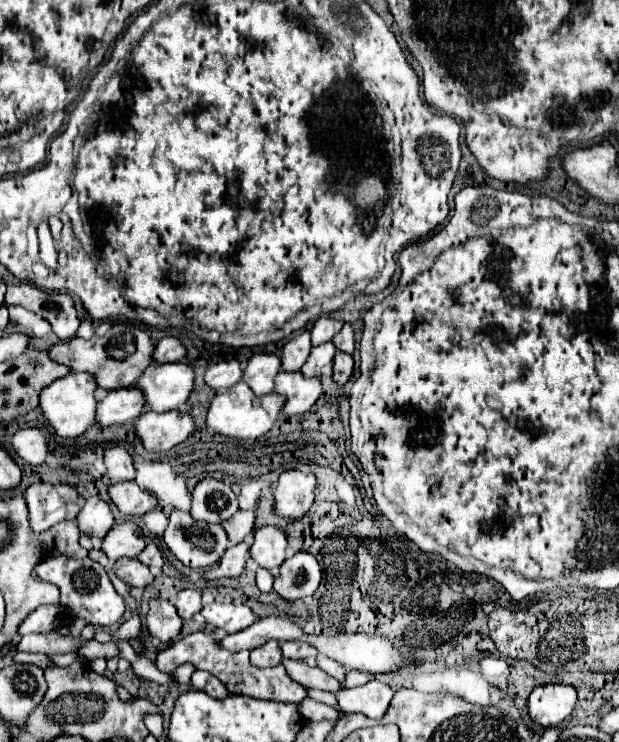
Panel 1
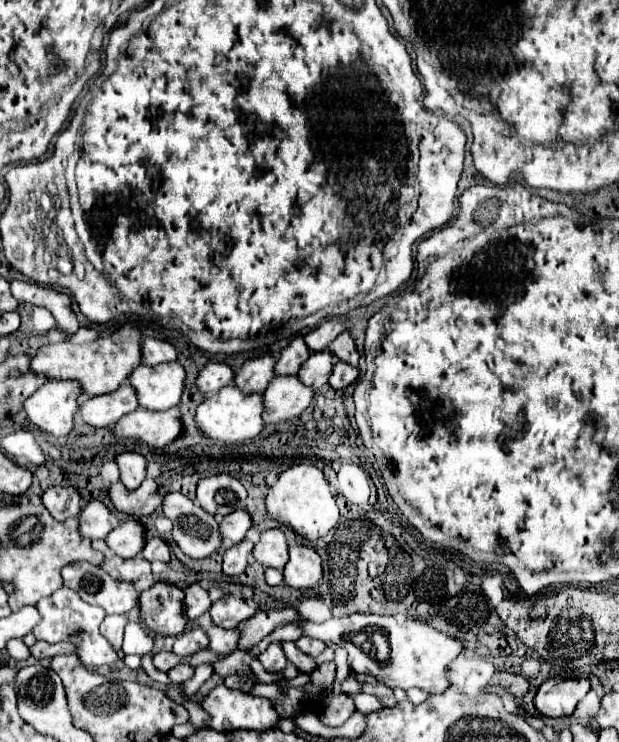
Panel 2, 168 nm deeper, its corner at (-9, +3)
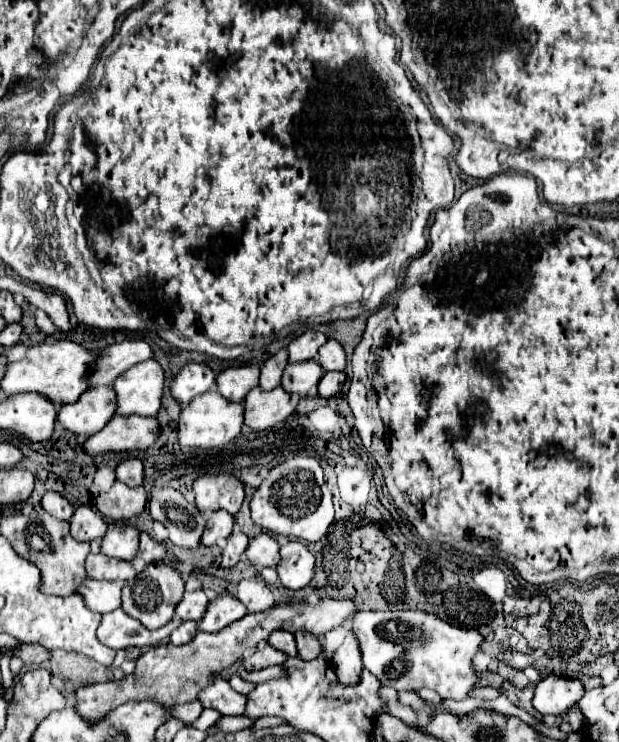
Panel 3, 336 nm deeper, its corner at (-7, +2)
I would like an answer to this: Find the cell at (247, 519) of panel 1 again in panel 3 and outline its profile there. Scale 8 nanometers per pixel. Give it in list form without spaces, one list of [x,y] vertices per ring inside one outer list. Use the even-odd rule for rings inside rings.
[[[216,510],[216,514],[210,514],[206,518],[206,528],[202,534],[202,544],[204,546],[218,546],[223,549],[227,544],[228,536],[232,532],[234,526],[234,518],[224,512],[224,510]]]

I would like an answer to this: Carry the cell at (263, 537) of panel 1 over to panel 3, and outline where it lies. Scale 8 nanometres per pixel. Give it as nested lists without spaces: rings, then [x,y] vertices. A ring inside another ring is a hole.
[[[262,532],[262,534],[258,534],[256,538],[250,540],[250,544],[246,548],[246,558],[256,568],[264,568],[264,566],[274,568],[280,560],[278,548],[280,548],[278,542],[268,532]]]

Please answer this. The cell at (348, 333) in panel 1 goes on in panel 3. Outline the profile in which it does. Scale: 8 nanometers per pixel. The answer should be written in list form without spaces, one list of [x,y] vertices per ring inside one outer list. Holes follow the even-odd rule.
[[[328,340],[320,352],[318,352],[318,364],[322,366],[322,370],[344,370],[346,368],[346,354],[344,348],[336,342],[336,340]]]

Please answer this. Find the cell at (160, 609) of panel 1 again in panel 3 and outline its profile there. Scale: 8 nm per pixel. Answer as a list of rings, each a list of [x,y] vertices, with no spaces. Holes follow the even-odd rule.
[[[152,562],[132,582],[126,582],[126,586],[122,588],[122,610],[128,616],[140,620],[146,628],[156,630],[172,620],[174,608],[182,600],[182,594],[184,594],[184,580],[180,572],[170,564]]]

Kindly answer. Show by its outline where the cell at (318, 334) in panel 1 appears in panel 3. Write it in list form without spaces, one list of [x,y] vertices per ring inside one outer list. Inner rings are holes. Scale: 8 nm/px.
[[[308,330],[304,332],[302,336],[294,338],[290,344],[288,344],[288,362],[306,362],[306,360],[312,360],[316,358],[318,354],[318,348],[326,342],[328,338],[322,334],[322,332],[316,332],[316,330]]]

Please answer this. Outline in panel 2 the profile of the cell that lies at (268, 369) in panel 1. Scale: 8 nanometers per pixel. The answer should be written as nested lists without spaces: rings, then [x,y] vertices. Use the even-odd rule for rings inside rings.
[[[264,355],[256,359],[248,359],[238,371],[236,371],[236,385],[246,393],[264,393],[266,385],[274,379],[274,365],[276,357]]]

